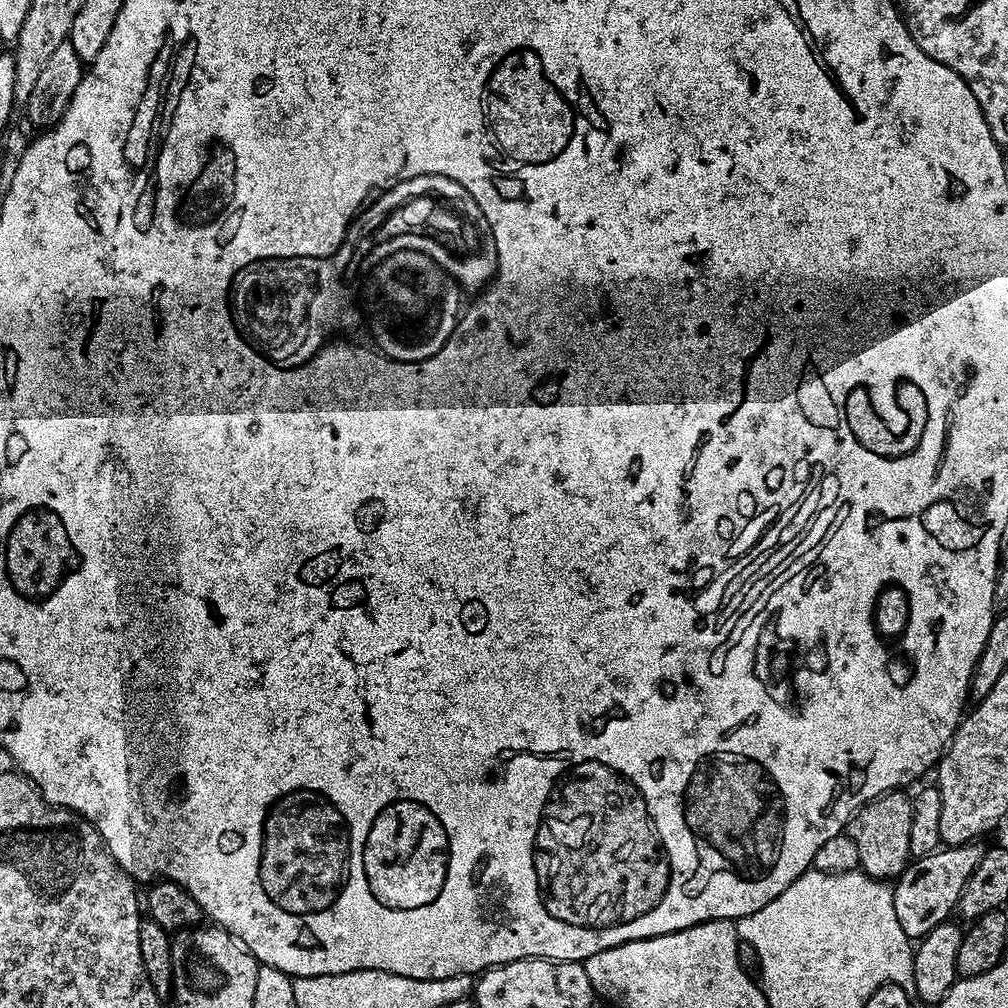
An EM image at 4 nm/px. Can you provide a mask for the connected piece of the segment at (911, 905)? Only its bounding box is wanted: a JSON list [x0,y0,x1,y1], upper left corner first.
[892,843,985,938]

